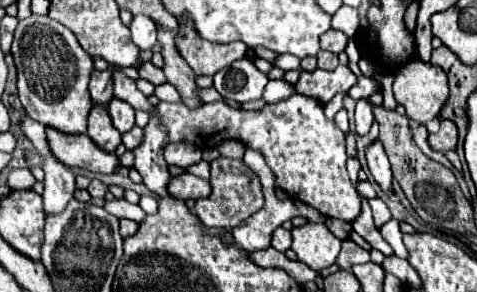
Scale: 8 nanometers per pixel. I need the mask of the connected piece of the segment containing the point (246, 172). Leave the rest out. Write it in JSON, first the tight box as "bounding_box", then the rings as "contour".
{"bounding_box":[195,158,263,228],"contour":[[[215,158],[211,162],[211,196],[197,200],[195,214],[205,226],[219,226],[219,228],[233,228],[257,210],[263,208],[263,192],[255,172],[243,162],[233,158]]]}

